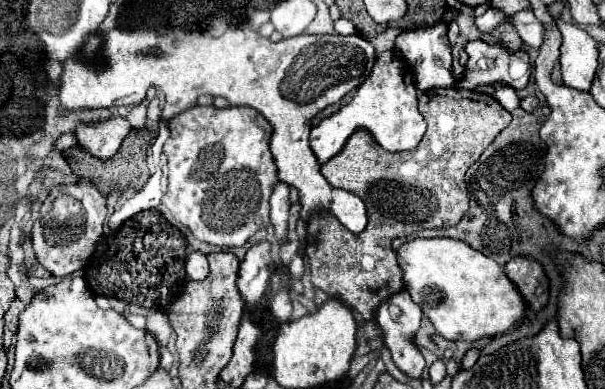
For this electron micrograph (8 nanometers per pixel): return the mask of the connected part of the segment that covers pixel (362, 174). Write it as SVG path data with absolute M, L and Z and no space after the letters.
M436 88L420 94L418 102L428 130L414 150L392 154L376 144L368 132L354 132L346 148L322 164L320 170L330 186L354 192L364 200L368 226L364 232L352 234L342 226L321 226L335 219L333 216L310 219L315 223L306 228L306 256L312 284L358 310L364 320L374 320L376 308L398 290L404 290L402 268L396 262L392 240L424 228L456 226L468 212L466 170L512 120L508 110L482 92Z

